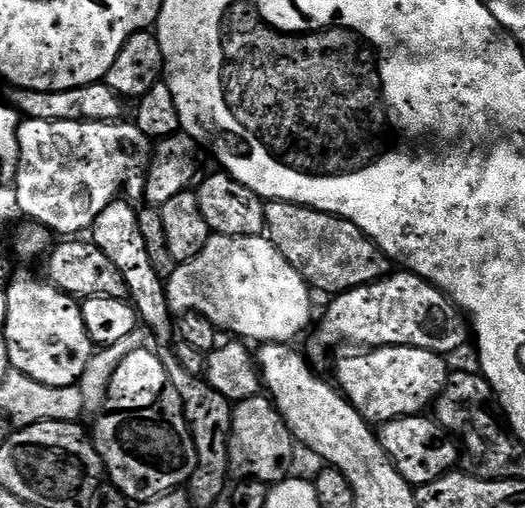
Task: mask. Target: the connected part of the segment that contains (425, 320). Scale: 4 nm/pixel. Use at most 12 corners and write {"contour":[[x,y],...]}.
{"contour":[[418,274],[340,291],[321,318],[329,346],[426,346],[452,356],[471,323]]}

